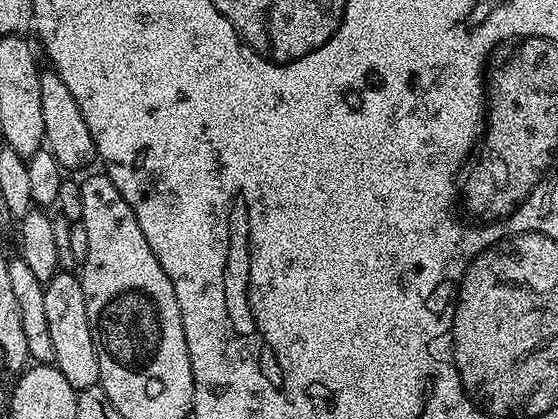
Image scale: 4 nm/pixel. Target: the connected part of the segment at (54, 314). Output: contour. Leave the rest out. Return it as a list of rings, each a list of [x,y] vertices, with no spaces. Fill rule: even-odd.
[[[68,270],[57,271],[44,286],[46,322],[50,325],[50,339],[54,342],[54,366],[74,389],[99,385],[98,354],[92,344],[92,331],[86,314],[86,298],[79,275]]]

